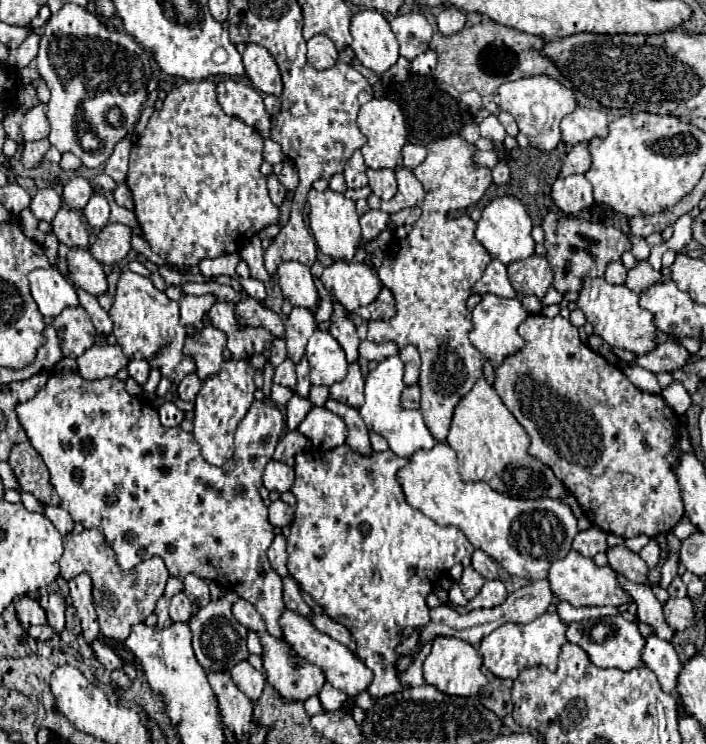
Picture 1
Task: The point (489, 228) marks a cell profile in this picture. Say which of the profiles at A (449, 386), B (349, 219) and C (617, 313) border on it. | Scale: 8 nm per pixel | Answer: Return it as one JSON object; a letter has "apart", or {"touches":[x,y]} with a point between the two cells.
{"A":{"touches":[481,242]},"B":"apart","C":"apart"}

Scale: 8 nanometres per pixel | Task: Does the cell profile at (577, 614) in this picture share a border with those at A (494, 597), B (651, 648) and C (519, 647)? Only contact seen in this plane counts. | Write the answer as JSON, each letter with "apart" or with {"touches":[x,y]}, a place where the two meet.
{"A":"apart","B":"apart","C":{"touches":[560,618]}}

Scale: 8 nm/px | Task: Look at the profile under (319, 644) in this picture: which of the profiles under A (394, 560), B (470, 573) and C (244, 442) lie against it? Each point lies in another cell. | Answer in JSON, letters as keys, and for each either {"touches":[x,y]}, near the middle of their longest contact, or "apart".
{"A":{"touches":[365,666]},"B":"apart","C":{"touches":[279,625]}}

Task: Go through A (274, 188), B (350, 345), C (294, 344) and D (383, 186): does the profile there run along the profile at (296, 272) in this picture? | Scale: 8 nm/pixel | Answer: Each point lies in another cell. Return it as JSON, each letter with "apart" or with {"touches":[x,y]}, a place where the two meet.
{"A":"apart","B":{"touches":[316,288]},"C":{"touches":[303,306]},"D":"apart"}

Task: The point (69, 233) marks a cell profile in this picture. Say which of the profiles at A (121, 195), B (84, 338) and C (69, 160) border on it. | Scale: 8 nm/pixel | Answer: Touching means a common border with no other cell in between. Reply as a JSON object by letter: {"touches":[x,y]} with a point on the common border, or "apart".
{"A":"apart","B":"apart","C":"apart"}

